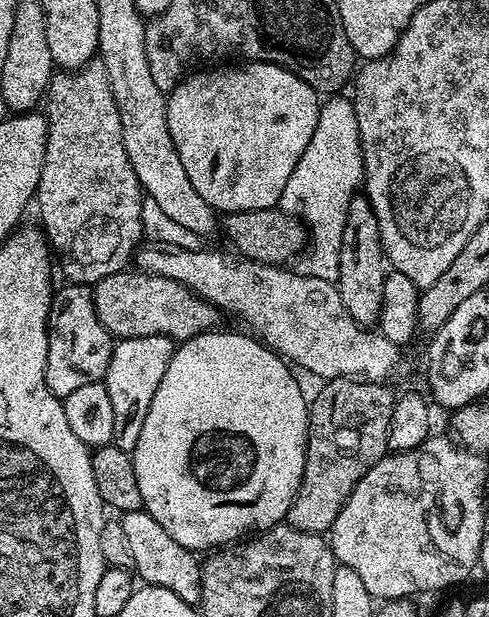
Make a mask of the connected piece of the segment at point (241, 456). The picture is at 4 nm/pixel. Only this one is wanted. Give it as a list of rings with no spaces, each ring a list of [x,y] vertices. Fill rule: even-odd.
[[[206,332],[188,338],[187,341],[180,343],[174,349],[171,356],[171,364],[167,364],[167,372],[163,372],[163,380],[159,380],[159,388],[155,388],[155,396],[151,400],[151,408],[147,408],[147,420],[143,420],[143,433],[139,436],[139,444],[135,444],[135,448],[131,452],[133,460],[133,467],[135,468],[135,476],[139,480],[139,496],[141,497],[141,505],[146,514],[150,518],[159,520],[159,524],[163,524],[163,532],[167,532],[167,536],[171,536],[171,540],[175,540],[179,544],[183,544],[188,550],[194,552],[212,551],[214,548],[224,548],[238,540],[244,539],[246,536],[252,535],[254,532],[263,530],[270,530],[272,526],[282,525],[288,519],[289,509],[295,500],[295,496],[301,487],[301,481],[305,475],[305,457],[307,456],[307,444],[309,443],[309,407],[310,403],[305,402],[305,394],[301,391],[301,386],[297,383],[297,378],[292,374],[294,371],[291,369],[290,363],[275,351],[269,349],[264,342],[258,340],[256,337],[245,334],[217,334],[218,332]]]

